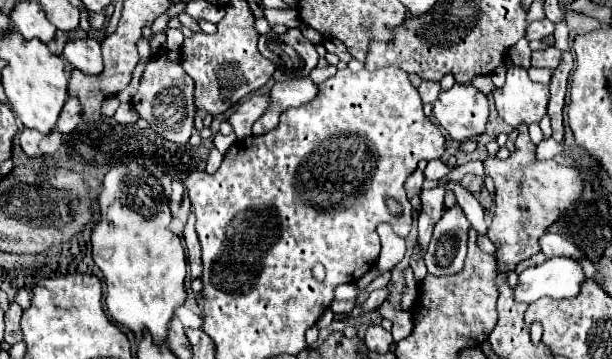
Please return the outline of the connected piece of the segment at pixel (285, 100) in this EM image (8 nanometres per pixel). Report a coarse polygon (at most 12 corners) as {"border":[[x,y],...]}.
{"border":[[311,78],[277,82],[269,112],[253,124],[253,134],[277,126],[281,112],[317,96]]}

